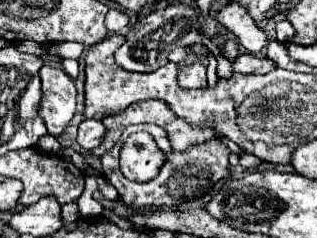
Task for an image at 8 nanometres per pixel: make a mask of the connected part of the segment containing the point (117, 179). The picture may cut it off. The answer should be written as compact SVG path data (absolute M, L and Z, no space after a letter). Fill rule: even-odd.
M136 124L136 126L124 128L122 138L116 142L116 146L102 156L102 166L104 166L104 176L114 184L114 188L118 190L122 202L134 204L134 206L166 206L166 208L174 206L174 208L178 208L186 200L204 196L210 186L214 186L218 180L222 180L222 178L228 176L228 154L230 154L230 150L218 138L208 140L204 144L198 144L198 146L194 146L188 152L174 152L170 148L168 134L166 134L164 128L154 126L154 124ZM140 130L150 132L154 136L156 144L160 146L160 150L164 150L168 154L168 160L162 166L162 174L158 174L154 178L154 182L146 182L146 184L138 184L138 182L126 180L126 176L118 168L118 154L120 154L122 142L126 140L126 136L130 136L132 132L140 132Z

